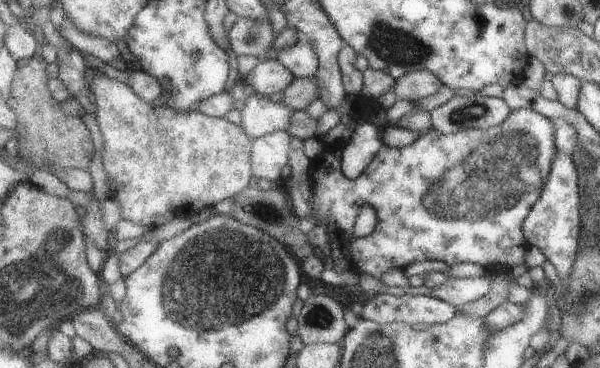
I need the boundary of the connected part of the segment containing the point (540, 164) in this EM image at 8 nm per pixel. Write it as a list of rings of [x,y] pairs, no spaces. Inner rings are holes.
[[[530,108],[511,110],[500,125],[491,128],[464,128],[459,132],[445,134],[433,127],[430,131],[418,135],[410,145],[389,147],[384,144],[372,159],[372,163],[366,167],[366,171],[356,179],[347,178],[343,174],[343,150],[340,143],[336,143],[313,159],[309,171],[313,199],[303,204],[313,209],[310,221],[312,225],[322,221],[330,223],[340,232],[350,236],[352,267],[358,273],[368,274],[380,280],[386,271],[403,271],[416,261],[432,260],[444,261],[451,266],[472,262],[480,264],[486,270],[510,273],[514,266],[522,264],[526,267],[526,249],[522,247],[523,219],[538,201],[546,185],[551,159],[555,157],[556,151],[558,148],[555,146],[551,120]],[[366,203],[372,205],[378,213],[376,233],[371,232],[363,238],[355,238],[351,235],[352,229],[356,225],[356,217],[360,215],[362,205]]]

